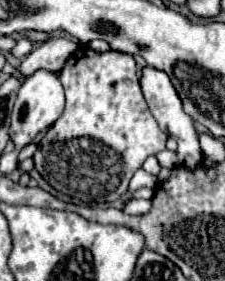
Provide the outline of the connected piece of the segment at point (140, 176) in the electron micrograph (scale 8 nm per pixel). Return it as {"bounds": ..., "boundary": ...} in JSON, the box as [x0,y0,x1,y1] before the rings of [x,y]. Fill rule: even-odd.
{"bounds":[129,170,159,192],"boundary":[[[137,170],[137,172],[133,174],[131,182],[129,182],[129,192],[135,192],[135,190],[139,190],[139,188],[151,188],[151,190],[155,190],[157,186],[159,186],[157,176],[147,174],[145,170]]]}

